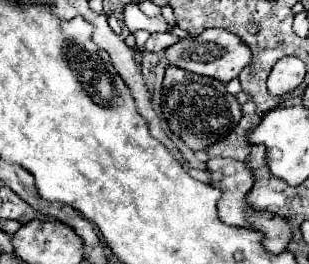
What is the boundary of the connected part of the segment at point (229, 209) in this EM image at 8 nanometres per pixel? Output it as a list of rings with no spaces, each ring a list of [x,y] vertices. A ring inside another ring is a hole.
[[[211,157],[207,161],[207,169],[211,171],[213,185],[223,191],[219,199],[219,219],[223,223],[233,227],[251,227],[247,219],[247,193],[251,191],[255,179],[251,175],[251,169],[235,159],[223,159],[223,157]]]

